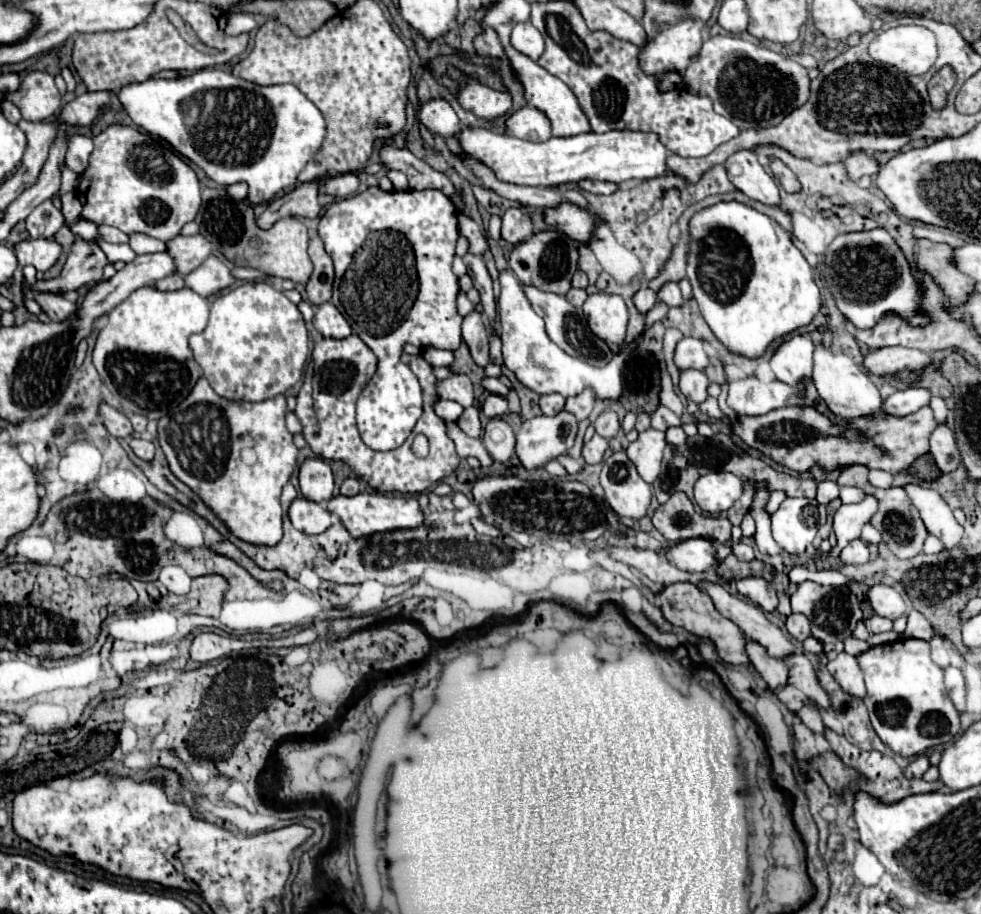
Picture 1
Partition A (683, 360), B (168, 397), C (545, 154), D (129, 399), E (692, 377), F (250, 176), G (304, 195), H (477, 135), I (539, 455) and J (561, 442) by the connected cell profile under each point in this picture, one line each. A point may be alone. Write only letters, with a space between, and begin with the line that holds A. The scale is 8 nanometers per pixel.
A
B D
C H
E
F
G
I J

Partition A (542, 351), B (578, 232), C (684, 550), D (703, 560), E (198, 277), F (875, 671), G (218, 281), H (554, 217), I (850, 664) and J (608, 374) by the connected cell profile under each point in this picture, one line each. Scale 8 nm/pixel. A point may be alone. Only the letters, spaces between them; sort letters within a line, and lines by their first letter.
A J
B H
C D
E G
F
I

